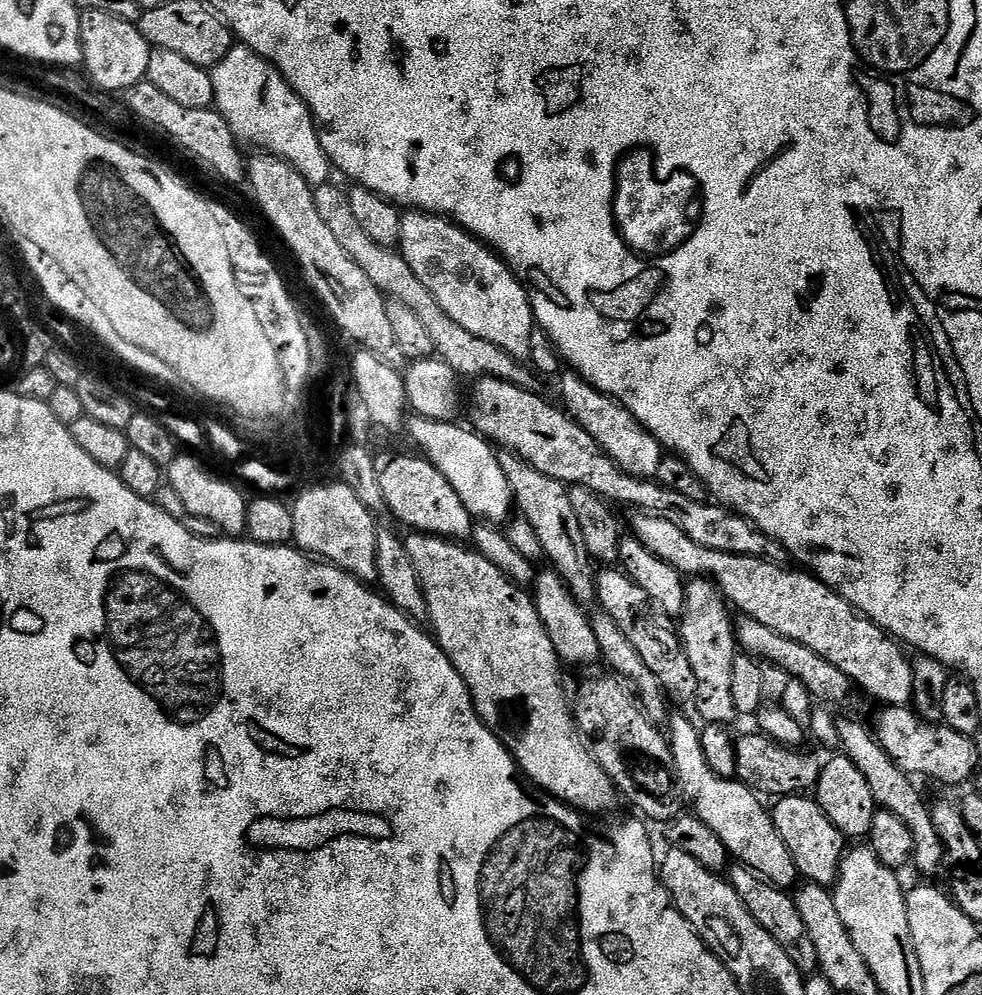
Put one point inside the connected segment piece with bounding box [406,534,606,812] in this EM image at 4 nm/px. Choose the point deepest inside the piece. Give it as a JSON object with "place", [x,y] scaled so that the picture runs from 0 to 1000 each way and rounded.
{"place":[498,633]}

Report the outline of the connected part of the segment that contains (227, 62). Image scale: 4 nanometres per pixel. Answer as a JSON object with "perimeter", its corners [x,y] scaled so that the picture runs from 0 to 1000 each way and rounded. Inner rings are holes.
{"perimeter":[[[237,46],[214,69],[214,75],[219,112],[231,123],[245,146],[258,145],[266,154],[290,161],[314,185],[335,184],[334,176],[339,176],[340,171],[326,149],[318,115],[279,65],[251,47]]]}

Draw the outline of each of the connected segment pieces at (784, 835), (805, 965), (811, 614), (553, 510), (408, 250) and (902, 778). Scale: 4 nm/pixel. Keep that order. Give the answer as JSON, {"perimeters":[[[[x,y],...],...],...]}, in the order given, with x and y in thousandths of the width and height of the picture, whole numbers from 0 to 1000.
{"perimeters":[[[[822,799],[795,800],[787,808],[790,809],[785,809],[784,819],[790,837],[804,856],[812,877],[824,888],[835,888],[846,893],[855,879],[855,863],[862,855],[862,842],[832,811],[830,803]]],[[[746,867],[744,872],[745,893],[752,898],[768,927],[772,927],[772,931],[776,931],[776,935],[780,935],[780,939],[784,939],[784,943],[792,947],[792,951],[800,957],[800,963],[804,963],[804,967],[809,967],[809,971],[817,979],[830,978],[833,973],[833,957],[829,955],[829,947],[825,947],[825,939],[817,928],[817,919],[813,919],[810,904],[799,893],[790,892],[770,876],[765,876],[758,868]]],[[[652,517],[644,527],[643,538],[662,557],[669,559],[701,581],[720,581],[737,596],[738,603],[751,616],[761,622],[776,625],[776,629],[784,629],[792,637],[829,653],[841,665],[853,669],[862,681],[866,681],[877,696],[897,704],[900,710],[925,710],[929,708],[929,669],[926,660],[921,660],[922,652],[909,643],[903,635],[899,635],[889,624],[877,619],[867,607],[856,601],[850,591],[841,589],[831,579],[819,573],[805,575],[802,571],[793,571],[785,567],[785,562],[772,559],[757,559],[746,555],[732,555],[723,553],[719,549],[711,549],[690,529],[686,529],[683,522],[672,517]]],[[[513,452],[508,455],[507,459],[511,476],[515,476],[515,484],[521,493],[524,510],[527,515],[530,511],[535,525],[542,530],[542,535],[546,538],[555,561],[562,566],[559,567],[561,574],[571,580],[574,590],[581,595],[588,607],[598,609],[600,606],[602,608],[607,602],[607,584],[604,576],[599,576],[599,571],[595,568],[597,559],[588,543],[591,539],[591,531],[581,513],[579,491],[572,484],[556,480],[554,476],[548,476],[523,454]]],[[[416,212],[407,218],[407,244],[405,252],[422,273],[426,283],[438,293],[446,308],[454,314],[459,322],[470,332],[512,352],[536,352],[544,333],[542,306],[534,286],[525,280],[516,265],[497,248],[490,245],[484,237],[449,217],[435,213]]],[[[858,724],[853,727],[853,738],[857,749],[858,759],[866,762],[866,766],[874,772],[875,777],[882,782],[882,790],[886,792],[893,813],[910,818],[919,830],[923,830],[929,843],[928,867],[933,868],[935,875],[941,882],[949,882],[957,872],[957,863],[962,863],[963,857],[959,846],[955,842],[955,834],[951,834],[949,815],[946,809],[941,809],[937,796],[932,792],[930,781],[924,776],[918,775],[916,771],[908,765],[898,750],[893,746],[891,739],[884,736],[872,724]]]]}

